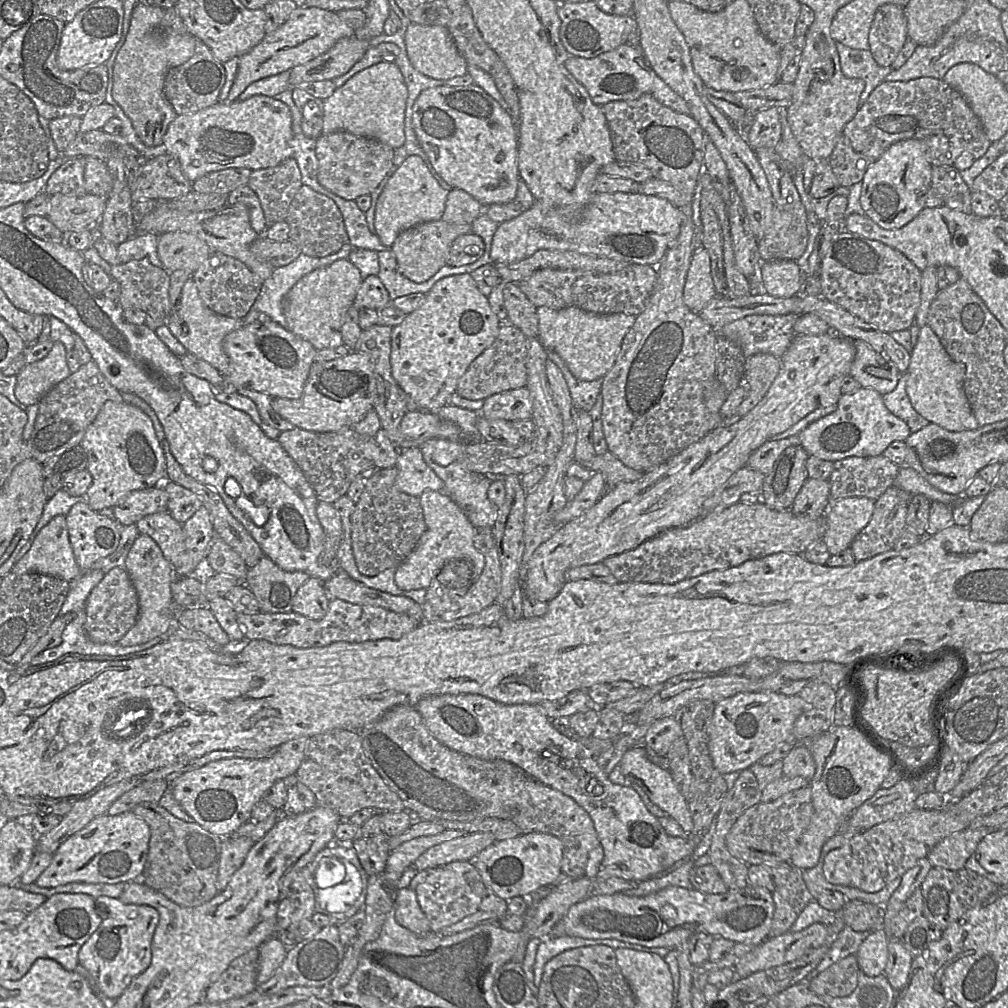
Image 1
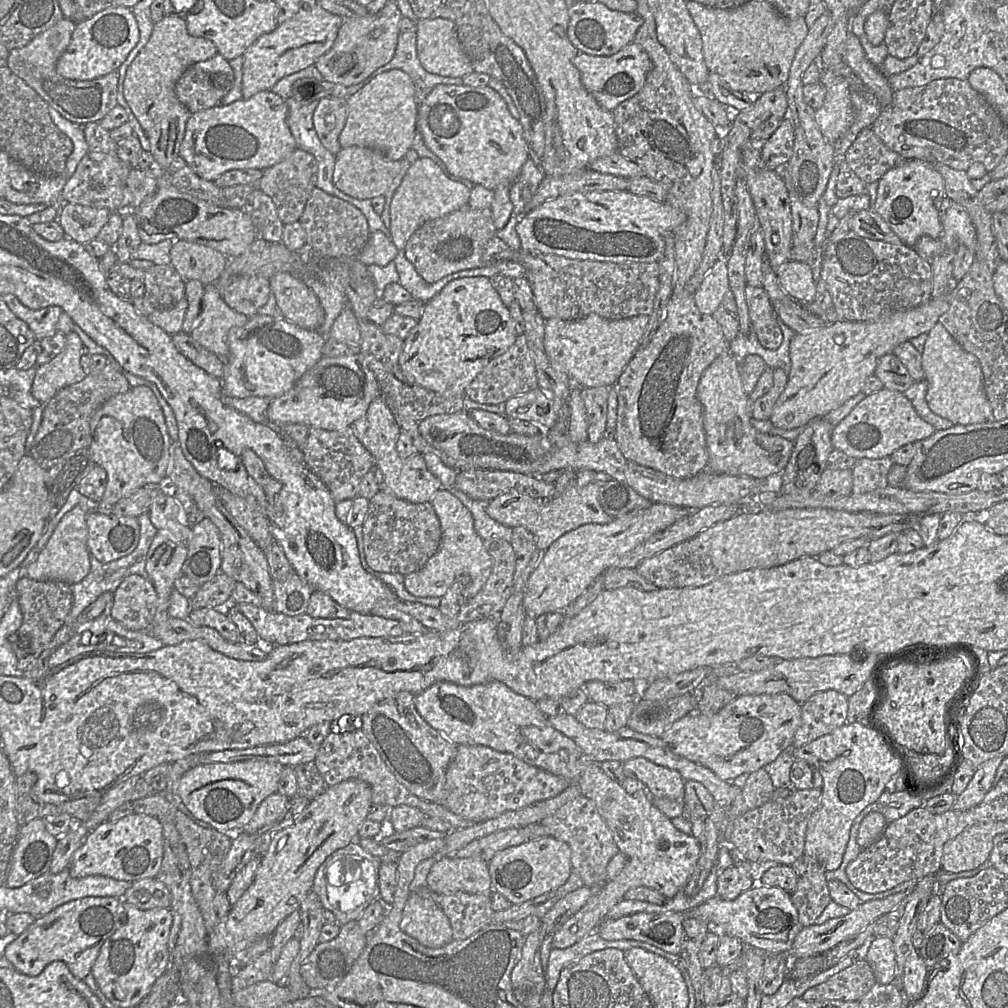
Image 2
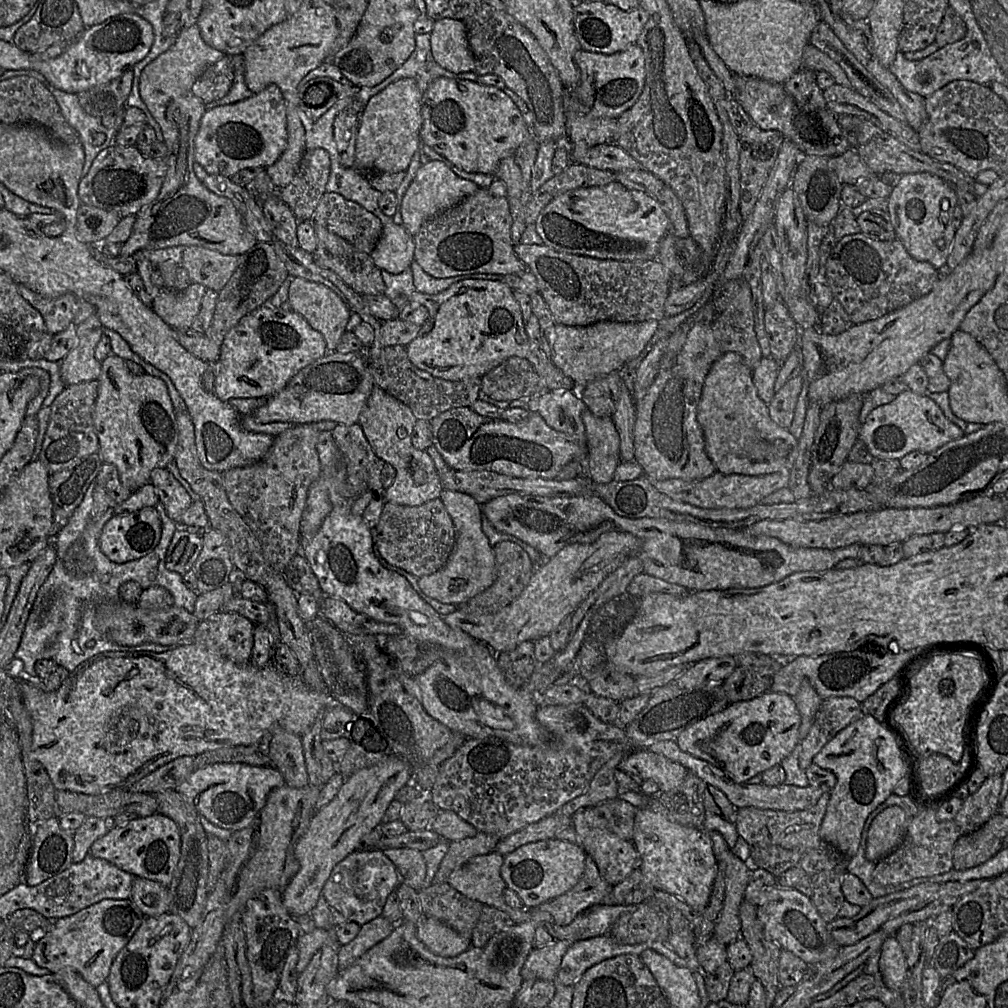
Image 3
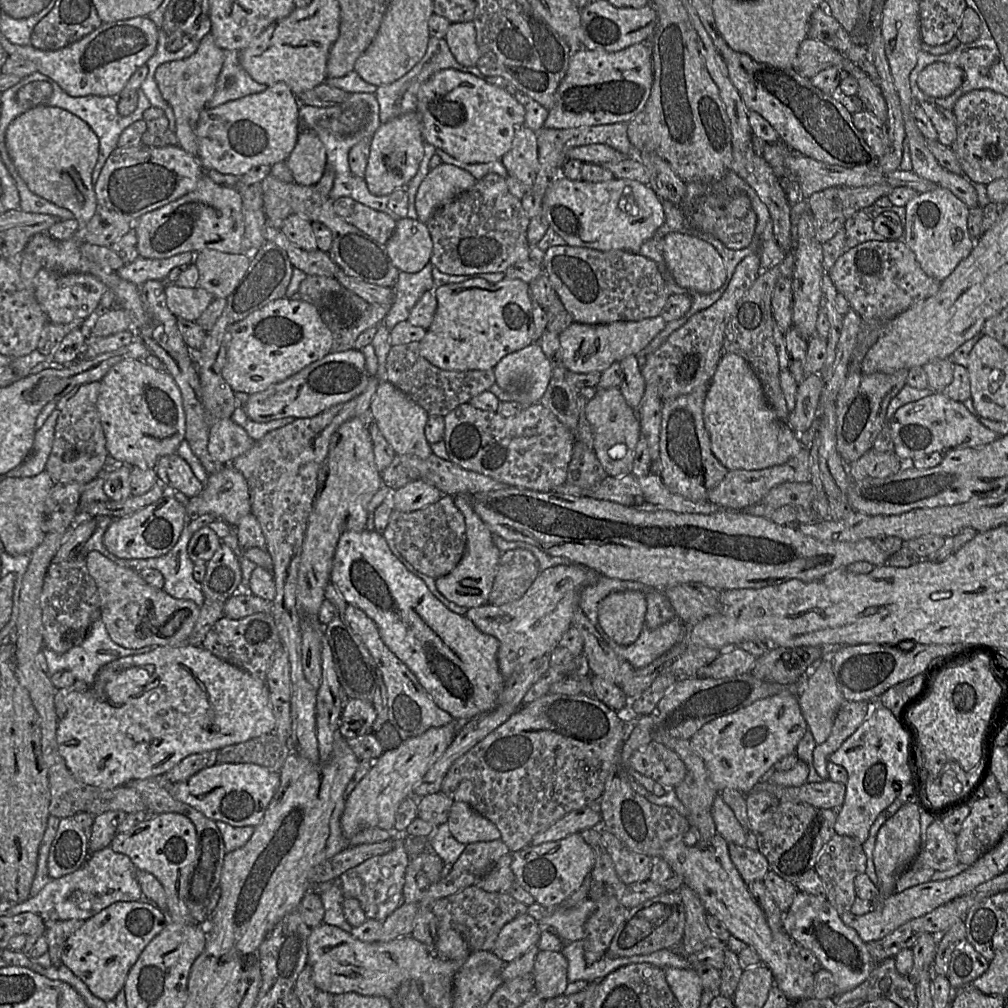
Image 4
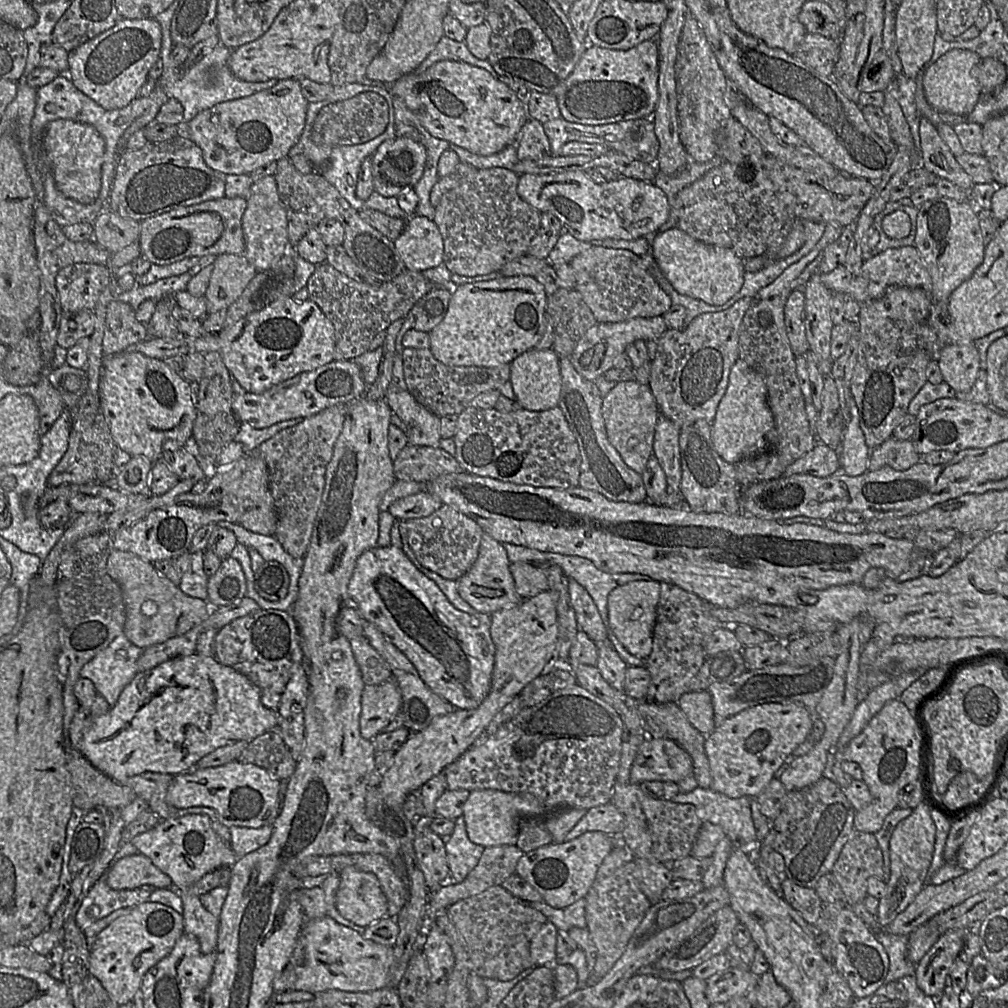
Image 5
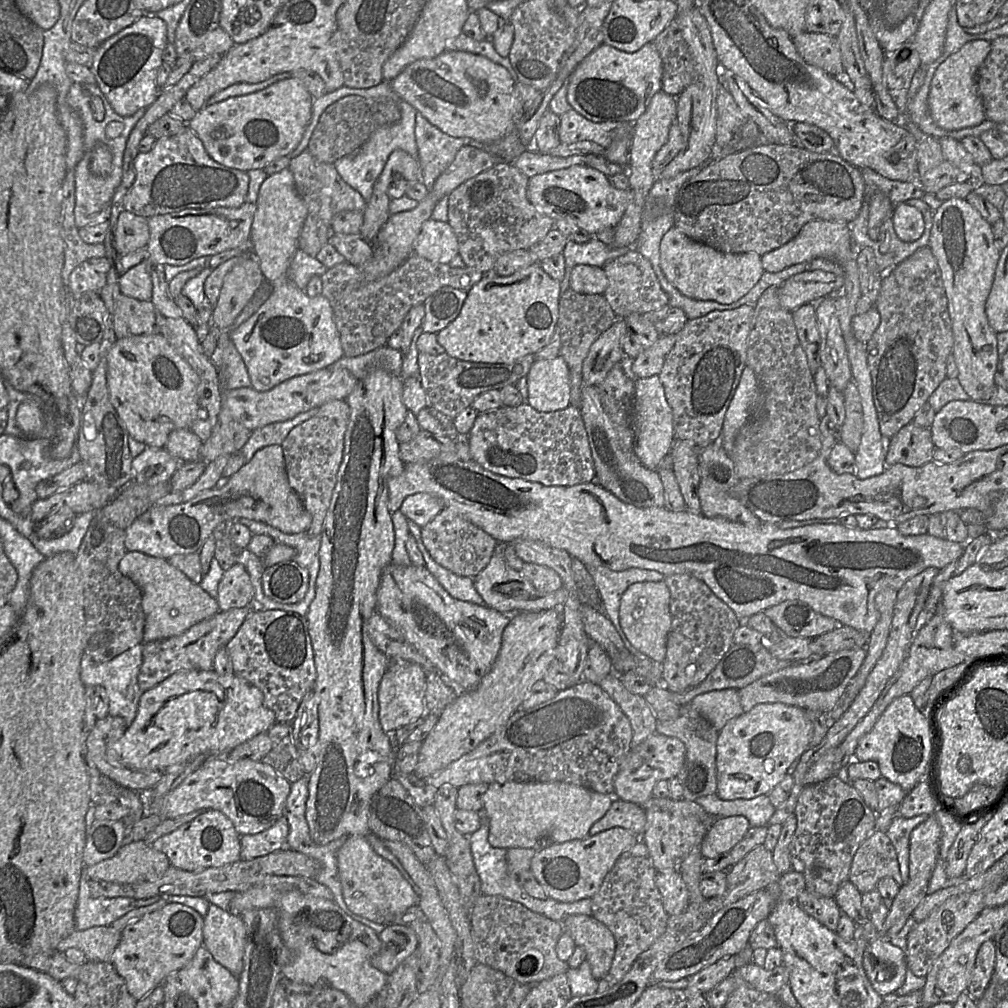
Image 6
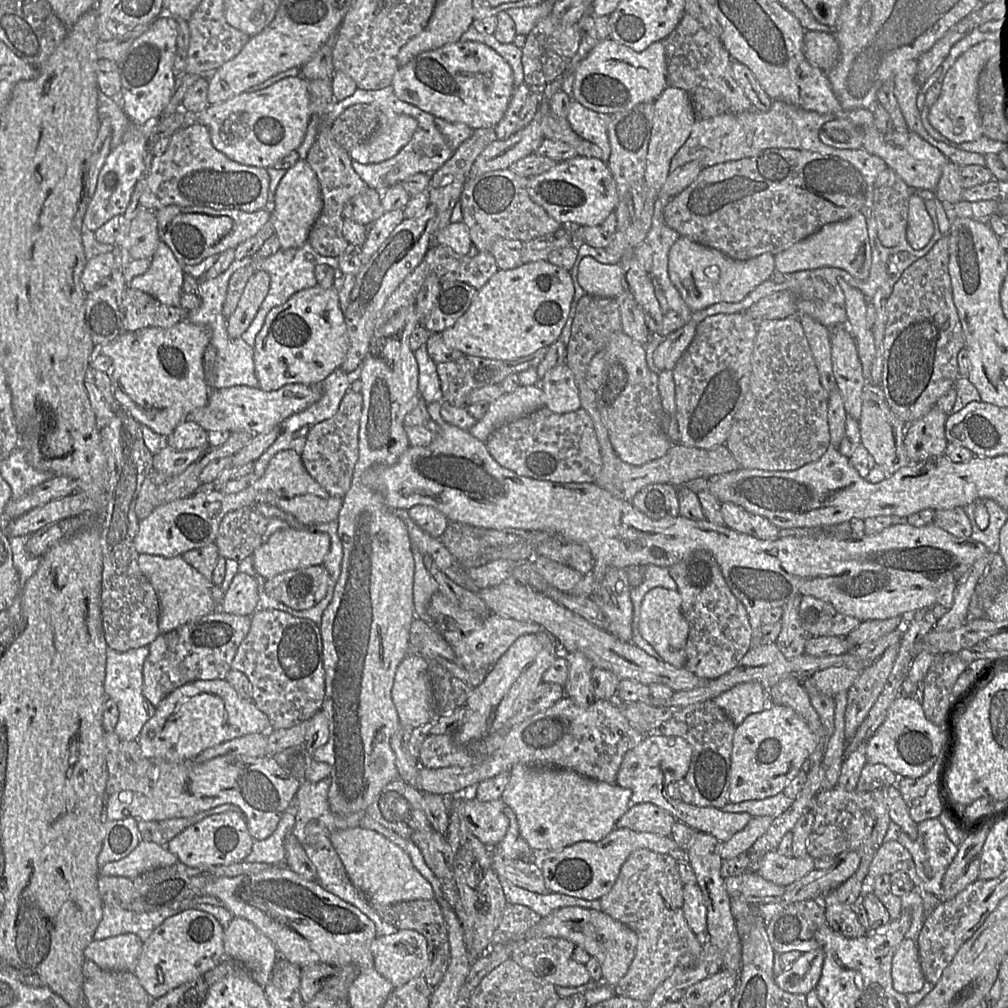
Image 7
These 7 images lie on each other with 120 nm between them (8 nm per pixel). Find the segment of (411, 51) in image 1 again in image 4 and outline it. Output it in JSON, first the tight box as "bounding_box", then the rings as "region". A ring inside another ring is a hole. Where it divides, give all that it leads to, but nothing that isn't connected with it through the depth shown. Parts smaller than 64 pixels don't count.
{"bounding_box":[444,22,479,67],"region":[[[473,22],[451,23],[444,39],[459,64],[467,67],[477,65],[479,48]]]}

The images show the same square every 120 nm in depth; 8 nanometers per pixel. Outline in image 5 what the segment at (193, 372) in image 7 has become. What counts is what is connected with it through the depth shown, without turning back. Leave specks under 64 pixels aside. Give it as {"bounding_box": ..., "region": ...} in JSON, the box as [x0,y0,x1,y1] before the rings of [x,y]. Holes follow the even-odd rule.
{"bounding_box":[99,352,197,463],"region":[[[137,352],[103,355],[99,397],[101,410],[115,445],[131,457],[141,456],[155,463],[161,461],[164,441],[172,440],[184,445],[186,440],[192,437],[197,412],[192,402],[190,383],[163,360],[150,358]]]}

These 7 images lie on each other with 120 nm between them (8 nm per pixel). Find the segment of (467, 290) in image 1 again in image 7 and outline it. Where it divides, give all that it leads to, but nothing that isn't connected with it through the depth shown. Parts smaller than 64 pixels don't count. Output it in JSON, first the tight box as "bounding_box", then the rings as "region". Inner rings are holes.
{"bounding_box":[440,260,575,360],"region":[[[539,260],[514,269],[500,270],[478,289],[467,311],[451,326],[440,332],[443,342],[465,355],[497,360],[526,357],[541,348],[548,348],[560,339],[569,318],[575,287],[570,270]]]}

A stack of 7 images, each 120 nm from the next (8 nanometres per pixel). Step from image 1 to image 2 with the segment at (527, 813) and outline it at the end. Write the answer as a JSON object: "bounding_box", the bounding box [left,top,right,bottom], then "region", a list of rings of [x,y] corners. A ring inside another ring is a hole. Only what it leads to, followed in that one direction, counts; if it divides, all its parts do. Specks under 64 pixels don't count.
{"bounding_box":[360,691,619,886],"region":[[[401,691],[395,696],[377,703],[367,713],[362,715],[360,728],[400,784],[418,798],[442,805],[444,800],[445,775],[449,764],[456,754],[457,745],[432,728],[421,717],[415,707],[414,698],[415,695],[411,692]],[[584,796],[574,798],[553,815],[542,819],[540,824],[548,828],[549,836],[560,839],[570,846],[573,872],[579,874],[585,886],[601,886],[608,880],[608,863],[619,853],[619,848],[592,800]]]}

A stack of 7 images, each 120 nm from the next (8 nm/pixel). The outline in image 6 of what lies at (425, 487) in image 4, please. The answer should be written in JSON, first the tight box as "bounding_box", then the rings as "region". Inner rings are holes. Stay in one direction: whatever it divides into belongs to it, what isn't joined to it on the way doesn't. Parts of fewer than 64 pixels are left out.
{"bounding_box":[399,493,444,527],"region":[[[416,493],[404,499],[399,511],[408,520],[423,527],[444,508],[442,501],[437,497],[428,493]]]}

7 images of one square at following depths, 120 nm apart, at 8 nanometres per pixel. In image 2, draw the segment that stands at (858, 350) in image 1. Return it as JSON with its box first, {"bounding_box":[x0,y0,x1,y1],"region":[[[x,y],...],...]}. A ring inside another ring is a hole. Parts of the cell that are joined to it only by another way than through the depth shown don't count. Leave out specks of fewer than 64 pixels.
{"bounding_box":[873,353,914,392],"region":[[[892,353],[883,355],[877,361],[873,376],[889,390],[905,392],[914,383],[907,368]]]}

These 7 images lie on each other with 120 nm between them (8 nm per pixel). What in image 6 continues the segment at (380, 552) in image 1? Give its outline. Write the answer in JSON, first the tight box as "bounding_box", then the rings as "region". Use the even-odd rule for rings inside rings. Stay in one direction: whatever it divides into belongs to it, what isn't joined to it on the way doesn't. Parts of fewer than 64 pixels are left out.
{"bounding_box":[421,508,497,578],"region":[[[444,508],[429,523],[421,527],[421,540],[435,562],[451,572],[474,578],[489,563],[497,541],[480,527],[457,514],[450,508]]]}

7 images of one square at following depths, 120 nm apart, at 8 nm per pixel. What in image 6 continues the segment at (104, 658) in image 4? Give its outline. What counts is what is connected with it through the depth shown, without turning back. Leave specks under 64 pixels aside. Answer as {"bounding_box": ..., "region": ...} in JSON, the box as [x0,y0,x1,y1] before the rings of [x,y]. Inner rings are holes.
{"bounding_box":[81,645,143,725],"region":[[[136,645],[109,661],[94,662],[82,656],[81,678],[86,686],[102,686],[109,699],[109,714],[122,717],[129,725],[136,717],[139,699],[143,693],[138,684],[138,674],[142,663],[143,645]]]}

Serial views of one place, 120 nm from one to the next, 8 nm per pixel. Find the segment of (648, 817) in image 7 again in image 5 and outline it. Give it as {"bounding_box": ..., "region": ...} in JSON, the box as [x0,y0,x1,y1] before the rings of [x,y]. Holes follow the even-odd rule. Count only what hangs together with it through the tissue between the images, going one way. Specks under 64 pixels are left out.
{"bounding_box":[565,802,624,841],"region":[[[610,802],[592,807],[566,835],[565,841],[575,839],[586,832],[603,832],[620,836],[624,828],[624,817]]]}

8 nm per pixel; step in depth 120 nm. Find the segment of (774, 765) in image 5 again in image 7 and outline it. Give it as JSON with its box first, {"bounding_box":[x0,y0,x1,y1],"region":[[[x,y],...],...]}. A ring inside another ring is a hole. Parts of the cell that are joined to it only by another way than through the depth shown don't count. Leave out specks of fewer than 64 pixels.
{"bounding_box":[728,705,817,803],"region":[[[777,705],[750,714],[737,725],[728,776],[729,803],[764,799],[782,792],[817,747],[808,724],[790,707]]]}

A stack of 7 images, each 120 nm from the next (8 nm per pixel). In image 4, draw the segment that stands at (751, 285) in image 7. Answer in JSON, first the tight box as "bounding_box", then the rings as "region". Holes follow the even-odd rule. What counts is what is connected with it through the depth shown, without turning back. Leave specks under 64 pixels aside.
{"bounding_box":[662,232,726,294],"region":[[[672,232],[662,240],[662,253],[675,282],[686,289],[708,294],[720,289],[726,281],[726,269],[717,249],[703,239],[680,232]]]}

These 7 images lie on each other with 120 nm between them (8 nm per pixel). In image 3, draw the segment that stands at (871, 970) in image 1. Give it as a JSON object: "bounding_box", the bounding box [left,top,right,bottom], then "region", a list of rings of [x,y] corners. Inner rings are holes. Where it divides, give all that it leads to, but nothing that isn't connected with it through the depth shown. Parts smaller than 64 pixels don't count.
{"bounding_box":[879,936,907,991],"region":[[[888,936],[881,946],[879,970],[887,988],[894,991],[901,989],[907,974],[907,962],[901,944],[893,936]]]}

